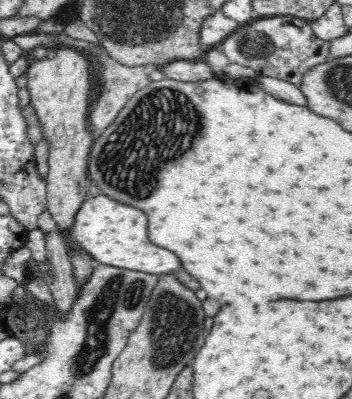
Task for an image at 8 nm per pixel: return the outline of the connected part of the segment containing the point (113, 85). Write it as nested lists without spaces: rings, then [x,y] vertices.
[[[80,18],[77,20],[70,20],[68,24],[65,25],[63,32],[70,36],[70,38],[89,42],[91,47],[88,50],[92,52],[92,56],[96,58],[96,62],[98,62],[100,68],[102,68],[102,80],[104,80],[101,86],[102,92],[98,100],[94,102],[92,110],[87,114],[89,130],[95,133],[101,133],[110,126],[110,123],[115,119],[119,110],[130,100],[130,98],[132,98],[132,96],[134,96],[134,93],[138,92],[138,89],[144,88],[150,80],[148,80],[148,75],[144,73],[143,65],[127,67],[115,61],[101,45],[97,35],[87,26],[84,26]]]

